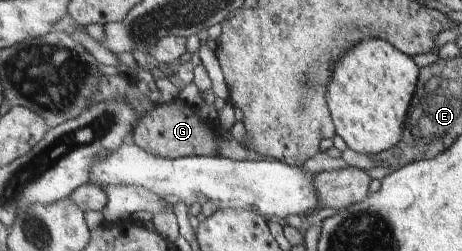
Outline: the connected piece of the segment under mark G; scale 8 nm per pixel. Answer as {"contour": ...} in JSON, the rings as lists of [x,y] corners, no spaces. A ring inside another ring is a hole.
{"contour":[[[181,99],[171,103],[161,102],[137,124],[132,141],[152,155],[165,158],[217,155],[220,152],[220,136],[215,132],[213,124],[209,124],[207,132],[207,121],[199,117],[198,109]]]}

